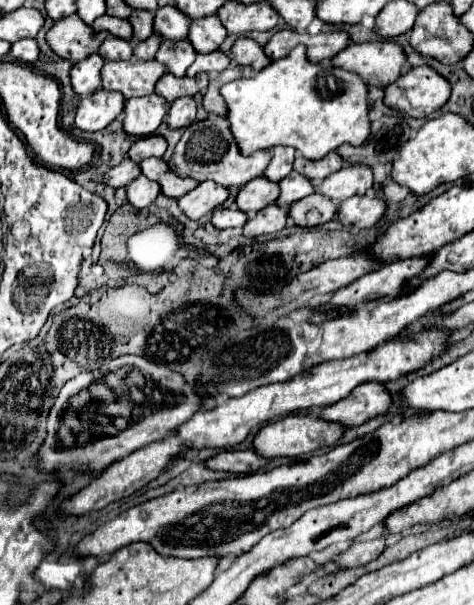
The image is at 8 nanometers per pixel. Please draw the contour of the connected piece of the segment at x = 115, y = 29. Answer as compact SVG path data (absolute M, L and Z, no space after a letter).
M101 16L93 22L91 26L95 32L101 32L101 30L107 30L111 36L117 36L117 38L123 38L123 40L131 40L131 24L127 20L121 20L121 18L113 18L113 16Z

